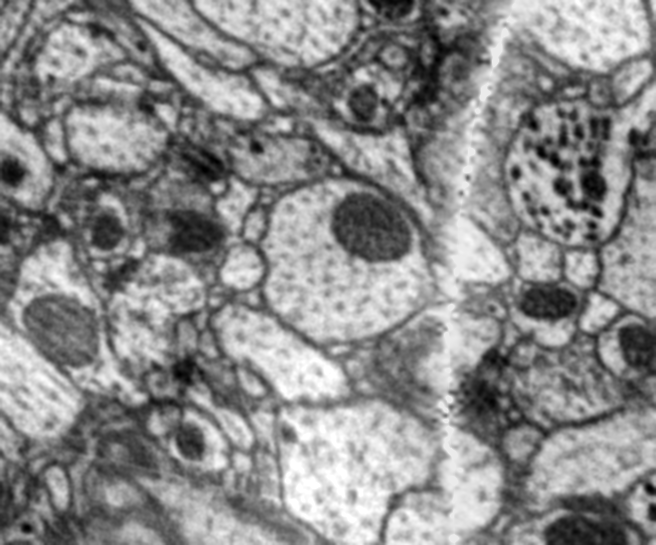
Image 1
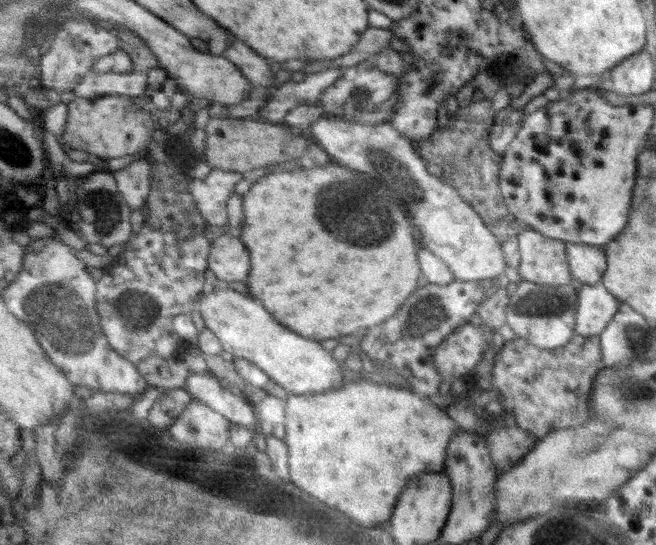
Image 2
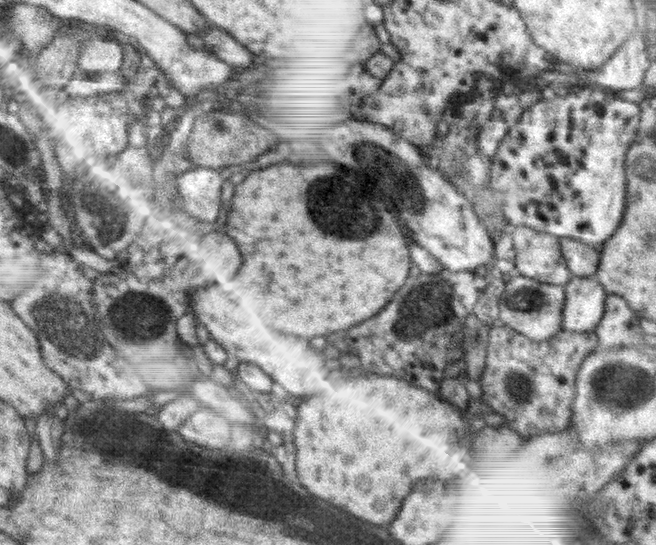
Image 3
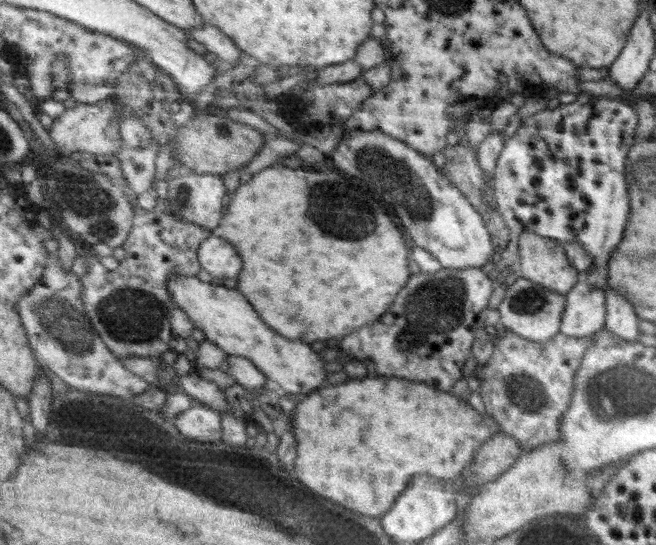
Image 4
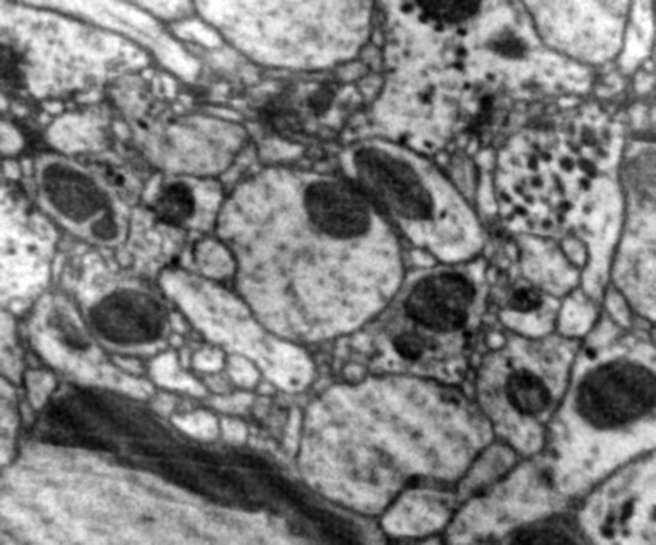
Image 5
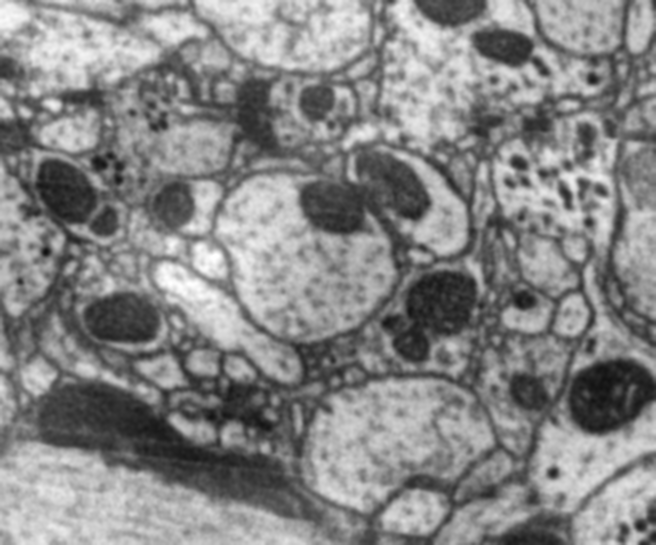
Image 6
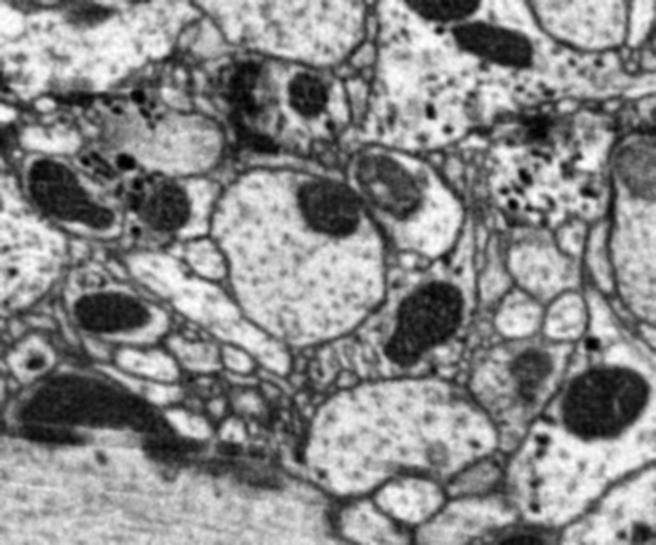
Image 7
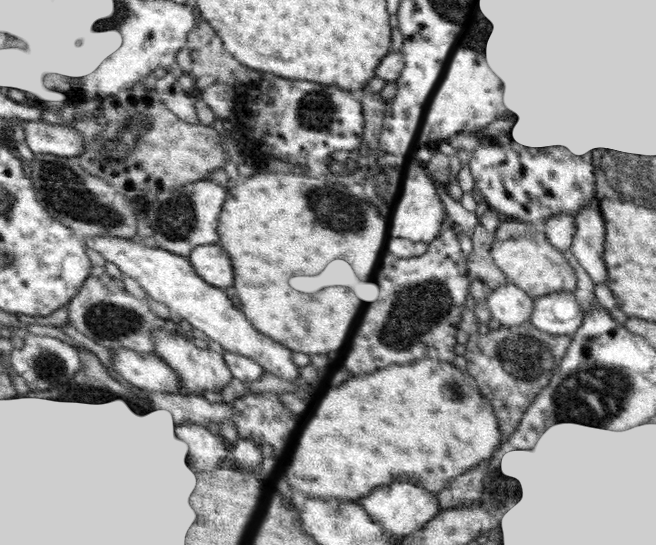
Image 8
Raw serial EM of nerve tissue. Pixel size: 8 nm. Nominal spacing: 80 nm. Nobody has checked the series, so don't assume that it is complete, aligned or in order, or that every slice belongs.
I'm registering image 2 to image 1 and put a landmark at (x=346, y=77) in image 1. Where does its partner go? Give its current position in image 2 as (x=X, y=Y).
(x=343, y=69)

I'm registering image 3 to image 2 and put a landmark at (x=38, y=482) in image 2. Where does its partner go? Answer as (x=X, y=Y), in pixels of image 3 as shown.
(x=43, y=486)

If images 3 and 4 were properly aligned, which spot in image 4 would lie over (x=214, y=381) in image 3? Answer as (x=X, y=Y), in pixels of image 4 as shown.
(x=209, y=377)

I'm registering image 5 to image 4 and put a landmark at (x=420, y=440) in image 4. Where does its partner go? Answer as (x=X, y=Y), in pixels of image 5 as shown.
(x=420, y=440)

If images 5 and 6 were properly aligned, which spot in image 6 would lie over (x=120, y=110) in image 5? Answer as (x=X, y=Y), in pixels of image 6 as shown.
(x=120, y=110)

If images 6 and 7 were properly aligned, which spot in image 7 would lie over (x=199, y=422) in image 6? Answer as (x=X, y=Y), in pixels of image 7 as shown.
(x=201, y=414)

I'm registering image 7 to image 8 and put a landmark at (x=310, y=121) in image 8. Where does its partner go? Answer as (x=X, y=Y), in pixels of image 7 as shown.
(x=297, y=108)

